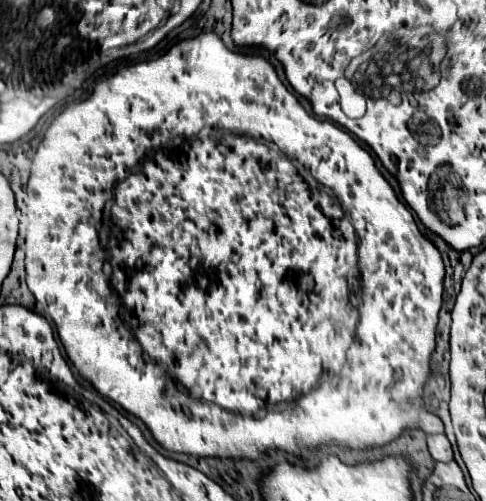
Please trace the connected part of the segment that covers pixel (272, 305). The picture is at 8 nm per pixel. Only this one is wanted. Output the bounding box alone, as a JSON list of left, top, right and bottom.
[24,33,444,459]

